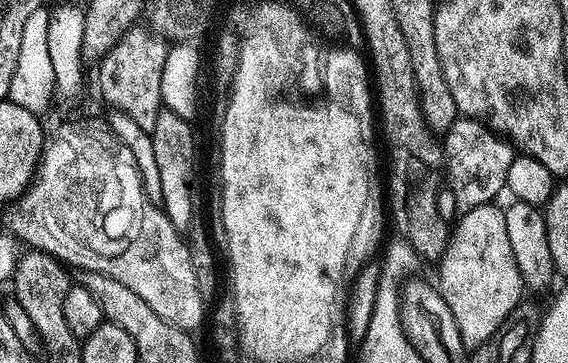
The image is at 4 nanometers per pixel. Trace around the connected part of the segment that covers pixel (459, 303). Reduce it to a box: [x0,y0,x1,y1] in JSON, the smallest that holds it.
[438,203,526,347]

